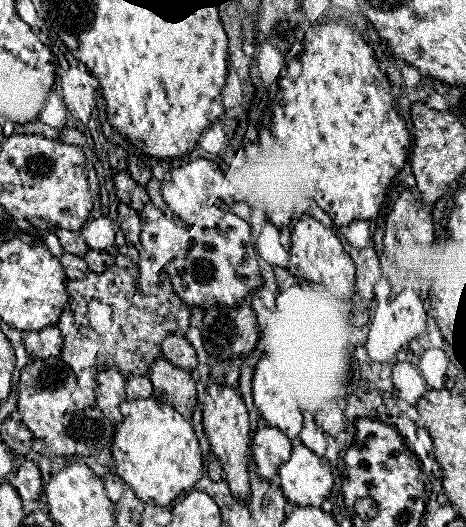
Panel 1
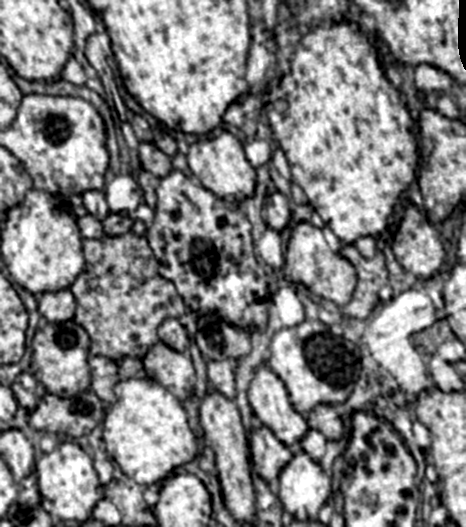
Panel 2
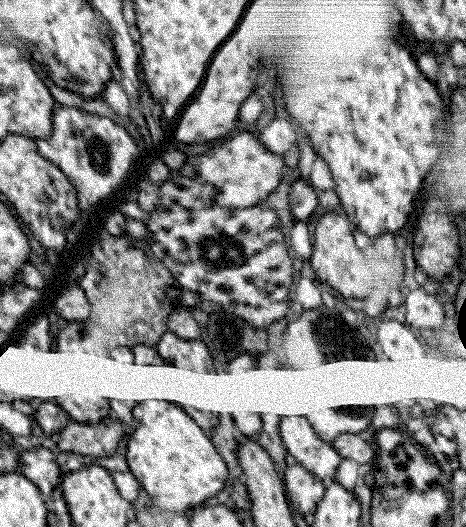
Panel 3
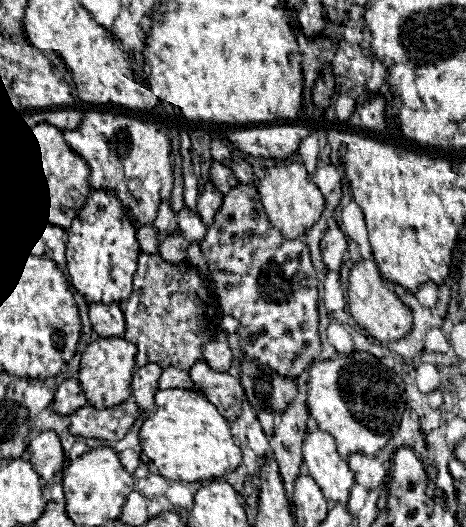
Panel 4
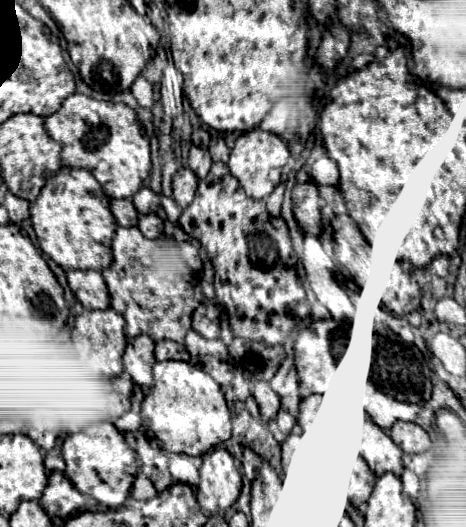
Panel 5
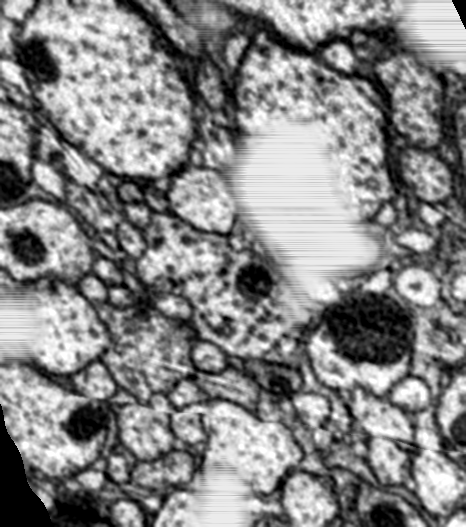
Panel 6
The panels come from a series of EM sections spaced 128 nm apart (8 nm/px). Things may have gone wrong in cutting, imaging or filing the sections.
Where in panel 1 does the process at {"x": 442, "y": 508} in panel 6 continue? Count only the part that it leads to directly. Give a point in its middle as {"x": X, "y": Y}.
{"x": 306, "y": 479}

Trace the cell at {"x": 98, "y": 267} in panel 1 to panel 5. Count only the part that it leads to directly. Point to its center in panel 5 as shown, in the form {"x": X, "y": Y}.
{"x": 151, "y": 226}

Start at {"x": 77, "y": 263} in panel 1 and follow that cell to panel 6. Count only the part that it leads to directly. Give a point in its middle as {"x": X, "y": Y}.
{"x": 92, "y": 288}

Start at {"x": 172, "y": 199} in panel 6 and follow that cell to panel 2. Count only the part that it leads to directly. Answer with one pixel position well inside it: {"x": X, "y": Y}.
{"x": 221, "y": 164}

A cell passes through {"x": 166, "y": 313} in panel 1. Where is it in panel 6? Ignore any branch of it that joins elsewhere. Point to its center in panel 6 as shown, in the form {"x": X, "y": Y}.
{"x": 156, "y": 356}

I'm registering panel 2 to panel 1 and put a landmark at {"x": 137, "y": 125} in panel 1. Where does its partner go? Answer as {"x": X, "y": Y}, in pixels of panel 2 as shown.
{"x": 158, "y": 88}

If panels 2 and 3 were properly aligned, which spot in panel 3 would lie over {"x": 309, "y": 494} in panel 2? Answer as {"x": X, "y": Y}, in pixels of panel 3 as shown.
{"x": 341, "y": 511}

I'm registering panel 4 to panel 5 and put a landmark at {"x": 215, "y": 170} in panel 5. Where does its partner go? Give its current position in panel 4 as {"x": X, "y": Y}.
{"x": 242, "y": 198}

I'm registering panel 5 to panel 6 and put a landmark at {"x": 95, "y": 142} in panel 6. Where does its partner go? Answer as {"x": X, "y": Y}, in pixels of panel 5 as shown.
{"x": 199, "y": 86}

